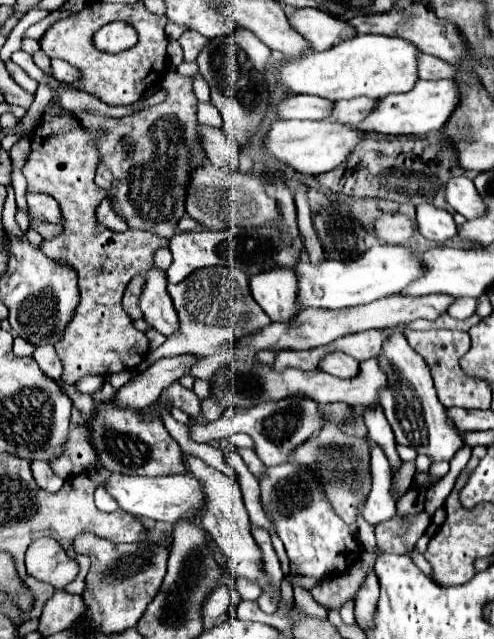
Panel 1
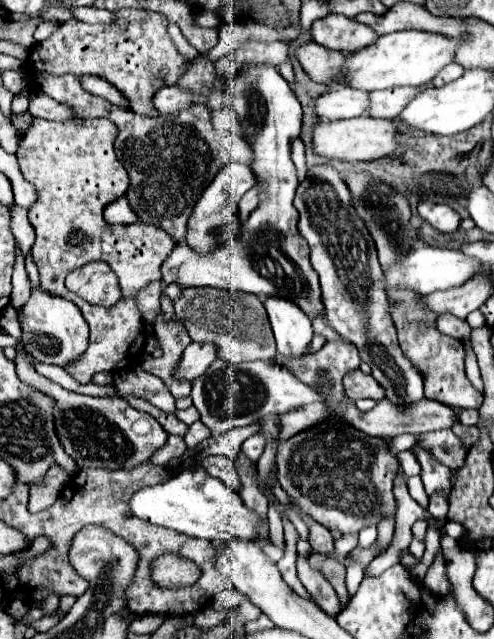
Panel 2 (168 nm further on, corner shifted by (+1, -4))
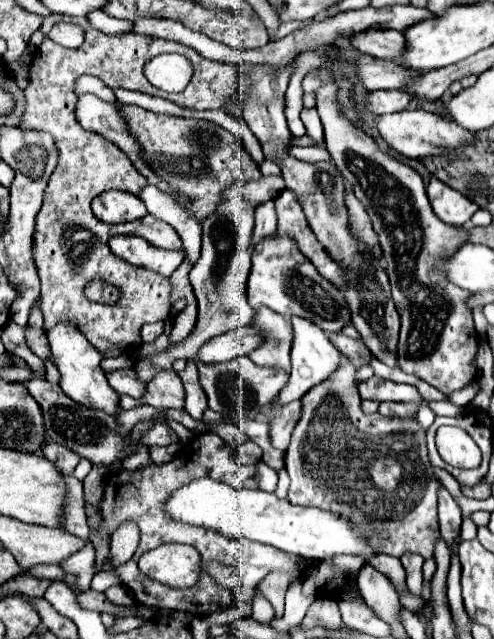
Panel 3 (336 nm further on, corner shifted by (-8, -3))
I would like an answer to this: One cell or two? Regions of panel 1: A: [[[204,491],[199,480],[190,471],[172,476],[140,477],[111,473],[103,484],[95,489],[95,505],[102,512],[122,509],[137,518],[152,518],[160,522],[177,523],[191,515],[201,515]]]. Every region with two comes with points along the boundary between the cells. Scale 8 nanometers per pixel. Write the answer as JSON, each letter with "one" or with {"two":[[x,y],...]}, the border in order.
{"A":{"two":[[102,484],[111,496],[119,508]]}}

